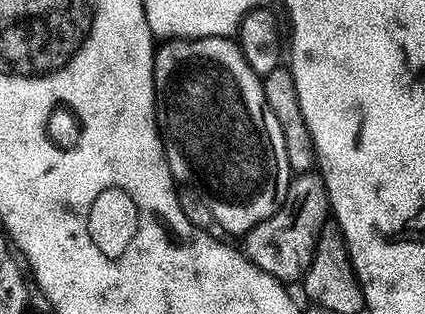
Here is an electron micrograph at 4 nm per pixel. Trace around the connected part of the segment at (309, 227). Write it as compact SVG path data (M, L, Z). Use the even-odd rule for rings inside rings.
M313 170L294 175L278 212L244 233L243 251L251 262L255 262L255 266L259 266L259 270L275 279L282 282L300 281L311 266L317 239L330 216L329 195L323 178Z

